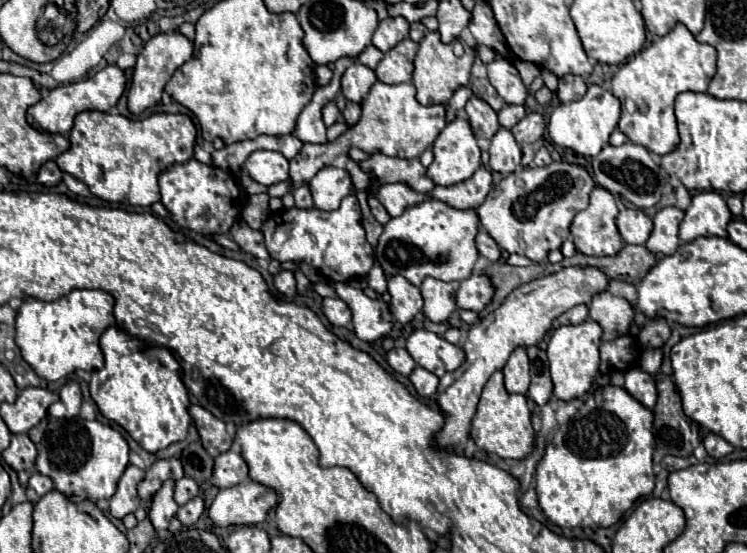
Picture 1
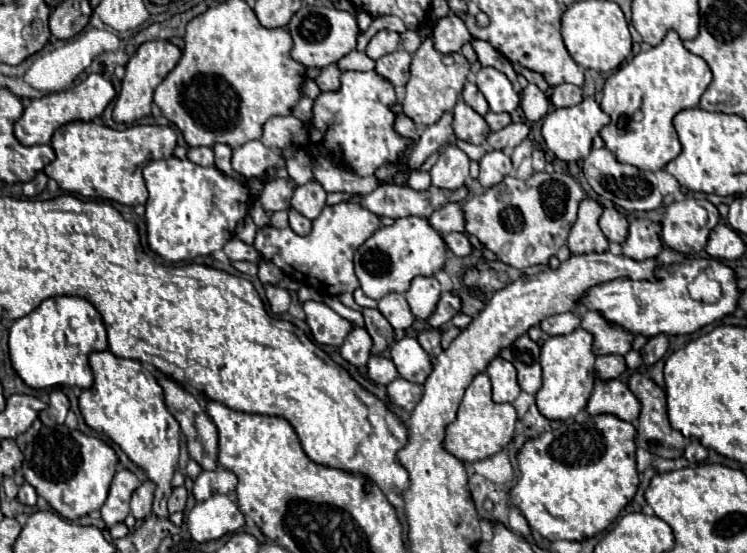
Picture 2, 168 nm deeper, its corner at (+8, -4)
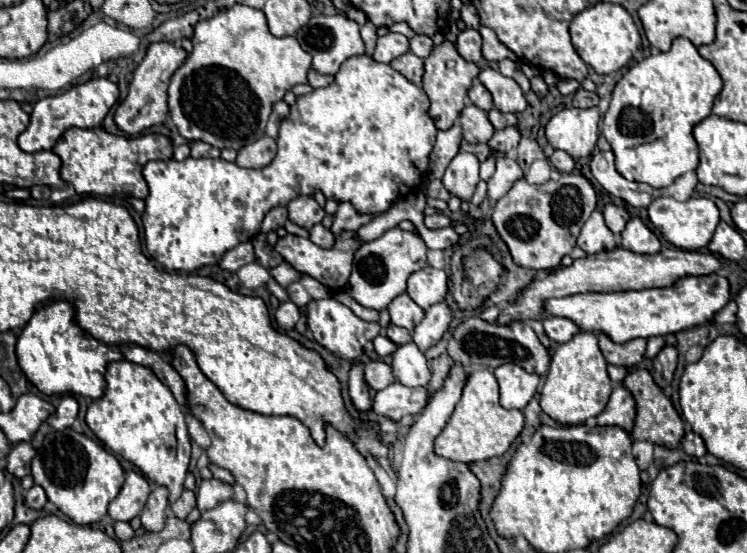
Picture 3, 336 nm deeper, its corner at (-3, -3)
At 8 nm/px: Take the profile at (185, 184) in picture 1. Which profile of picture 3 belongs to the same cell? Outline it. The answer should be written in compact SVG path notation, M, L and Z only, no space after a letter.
M358 55L348 59L348 63L344 63L344 67L340 67L340 71L336 73L336 79L332 85L324 87L324 89L314 89L314 93L310 95L302 95L298 97L296 105L290 107L290 115L280 123L280 137L278 137L278 153L274 157L274 161L264 167L264 169L244 169L238 167L236 163L228 163L224 159L194 159L188 157L184 161L176 161L176 159L168 159L168 161L148 161L142 175L148 181L150 187L150 195L146 199L146 211L142 213L142 221L146 223L146 249L148 253L168 271L196 271L204 265L212 265L218 263L222 259L222 255L236 247L236 243L244 243L244 239L252 239L252 235L256 231L260 231L262 219L264 215L276 207L276 205L288 205L296 195L312 195L316 189L320 189L326 197L332 197L336 201L352 201L352 205L360 211L360 213L382 213L386 209L390 209L390 205L394 201L398 201L402 195L414 191L420 187L420 183L424 181L424 175L428 171L428 155L432 151L434 139L438 129L432 123L432 119L426 115L428 109L428 97L424 93L422 87L410 83L404 75L400 75L398 71L394 71L390 65L378 63L372 57L366 55Z

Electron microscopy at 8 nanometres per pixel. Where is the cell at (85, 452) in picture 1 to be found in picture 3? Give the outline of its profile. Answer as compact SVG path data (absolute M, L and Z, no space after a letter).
M74 429L50 431L44 445L32 459L34 483L42 485L48 501L52 501L64 515L78 525L92 525L108 513L108 503L120 493L124 485L124 469L120 461L90 437Z

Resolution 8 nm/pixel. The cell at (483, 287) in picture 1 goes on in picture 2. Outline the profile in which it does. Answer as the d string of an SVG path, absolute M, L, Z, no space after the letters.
M443 292L441 298L439 298L439 302L437 302L437 308L429 316L427 324L431 328L439 328L439 326L447 324L457 312L461 312L461 300L457 296L453 296L451 292Z

